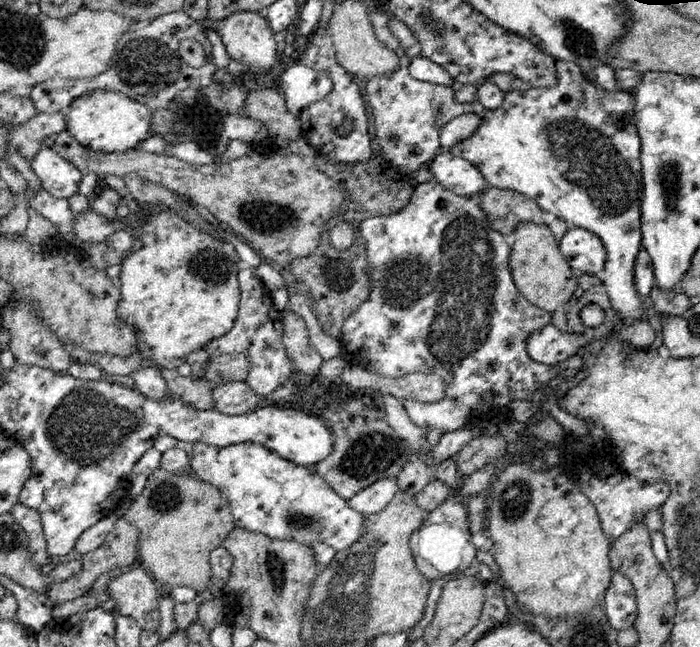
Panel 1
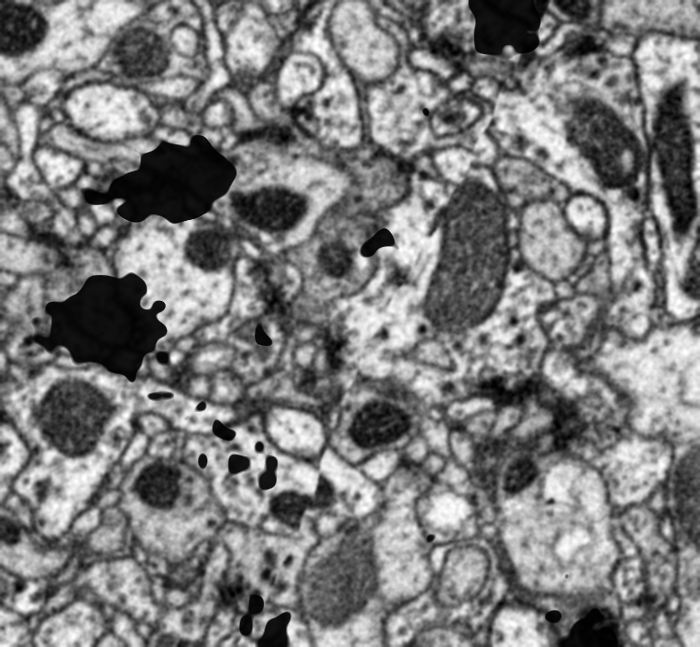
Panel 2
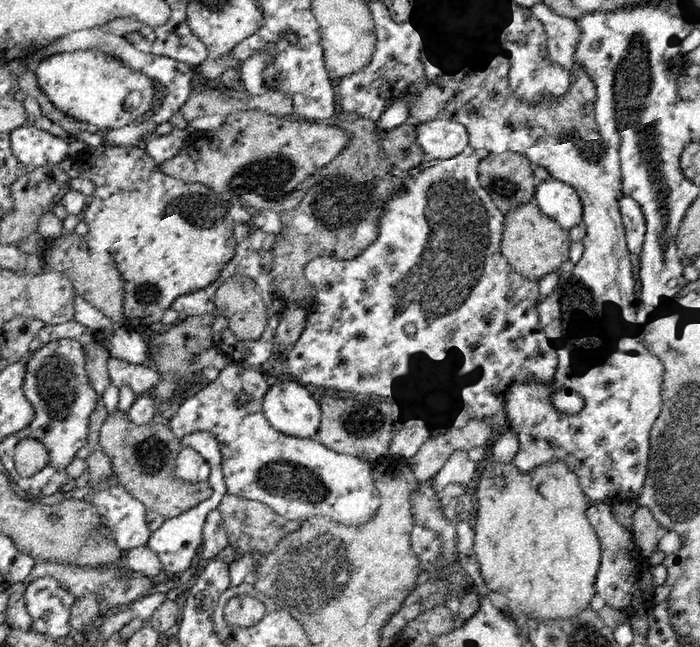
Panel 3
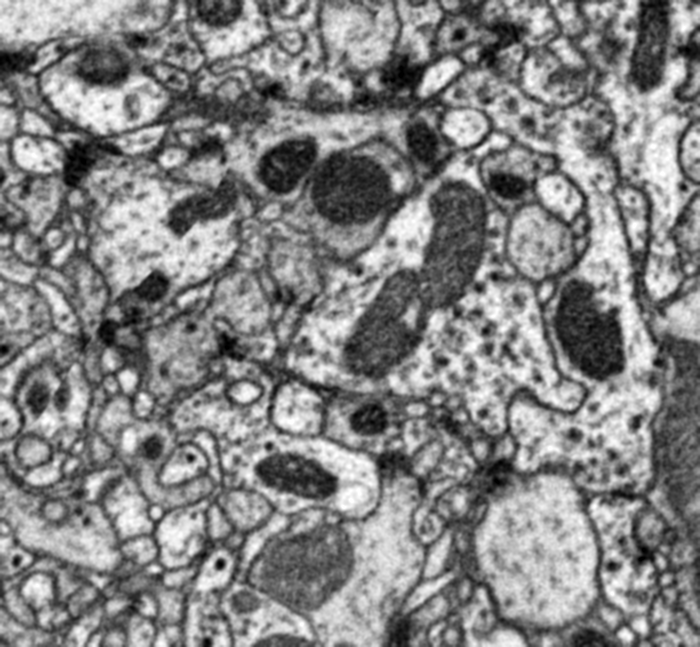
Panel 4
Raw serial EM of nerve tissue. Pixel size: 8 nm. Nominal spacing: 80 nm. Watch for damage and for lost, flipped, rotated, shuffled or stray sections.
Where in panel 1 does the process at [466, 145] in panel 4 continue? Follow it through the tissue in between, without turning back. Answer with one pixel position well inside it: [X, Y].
[459, 176]

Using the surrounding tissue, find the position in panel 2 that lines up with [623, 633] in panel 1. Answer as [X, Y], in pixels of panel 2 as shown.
[627, 600]

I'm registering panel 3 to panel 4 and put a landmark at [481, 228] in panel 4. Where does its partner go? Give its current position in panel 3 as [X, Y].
[482, 234]

